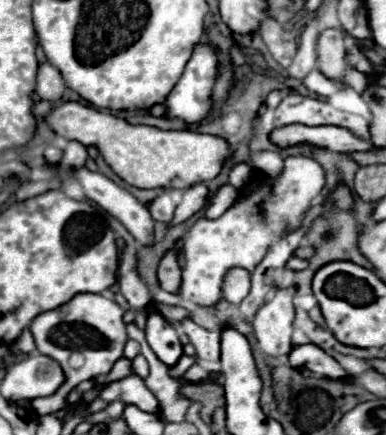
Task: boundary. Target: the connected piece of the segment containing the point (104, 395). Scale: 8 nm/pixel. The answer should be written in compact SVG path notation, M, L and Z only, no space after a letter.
M130 374L118 382L110 382L106 384L99 394L100 398L110 404L116 400L124 402L124 404L134 404L144 412L152 412L156 414L158 408L158 400L156 396L146 388L144 380L136 374Z

